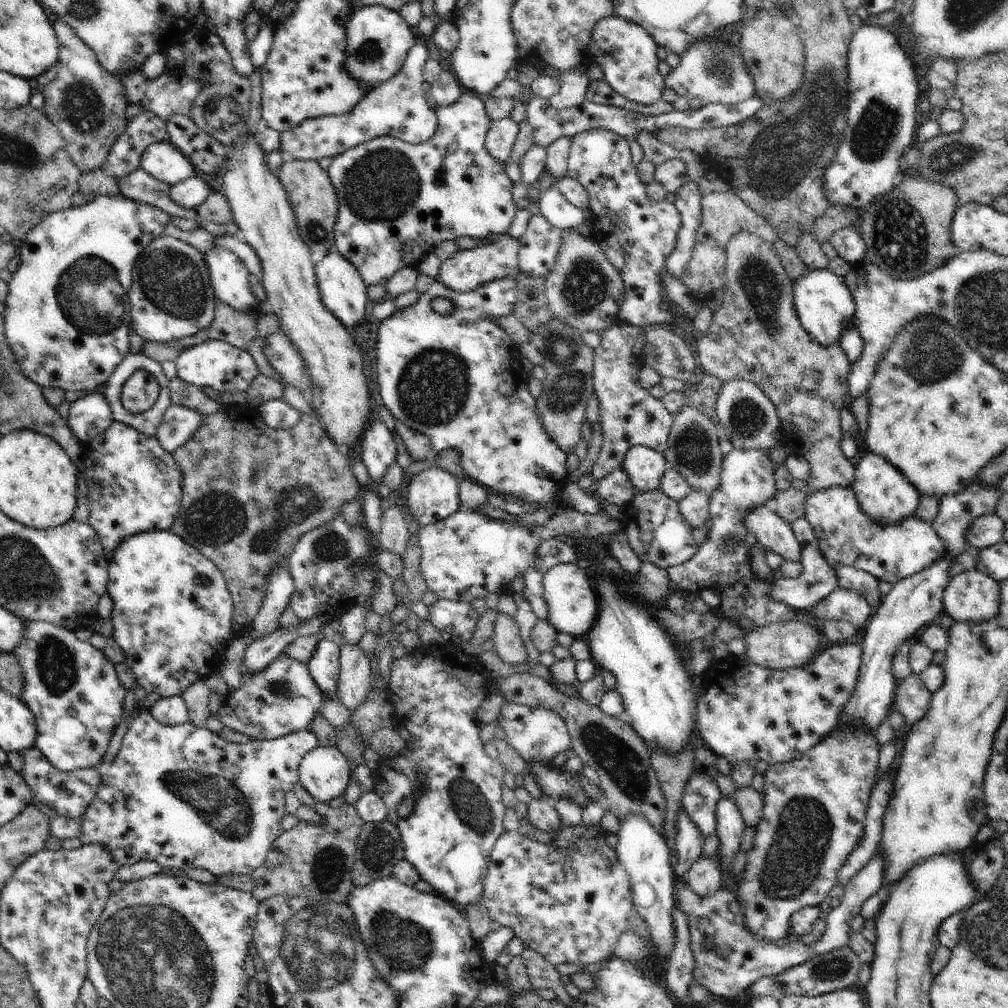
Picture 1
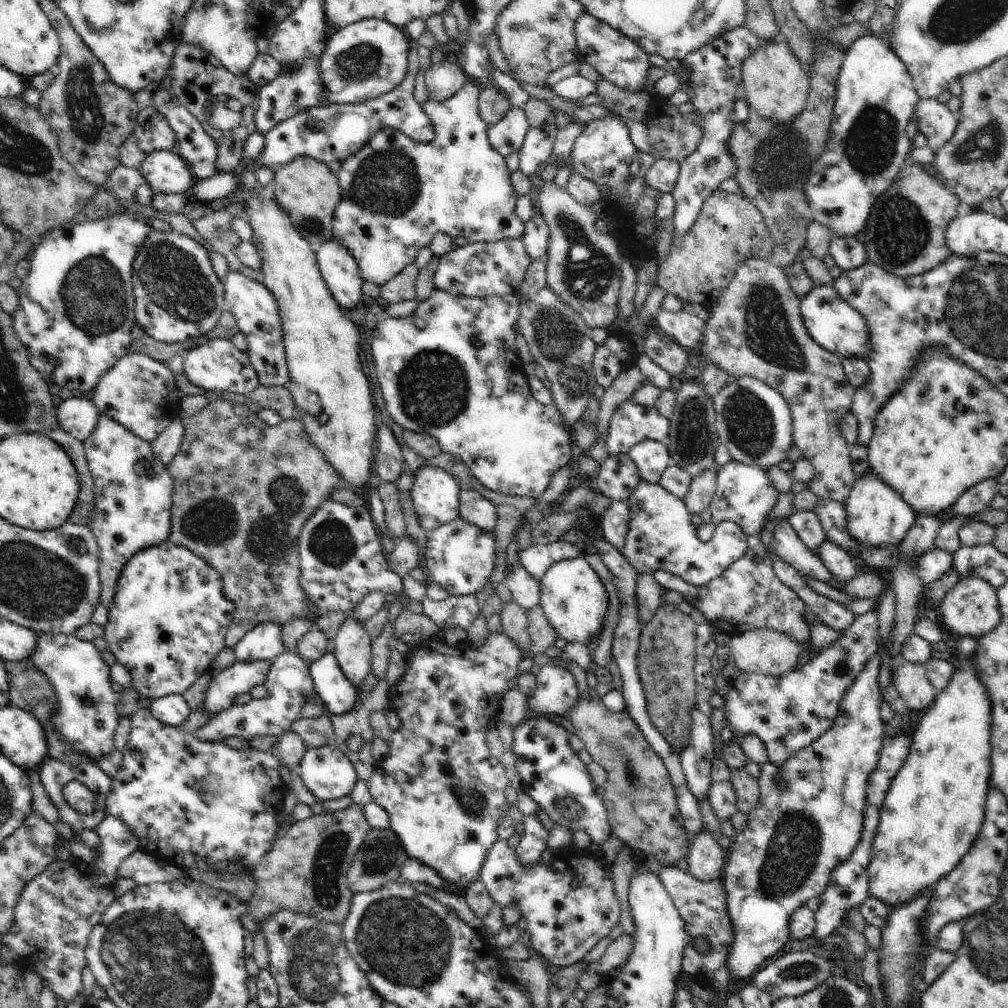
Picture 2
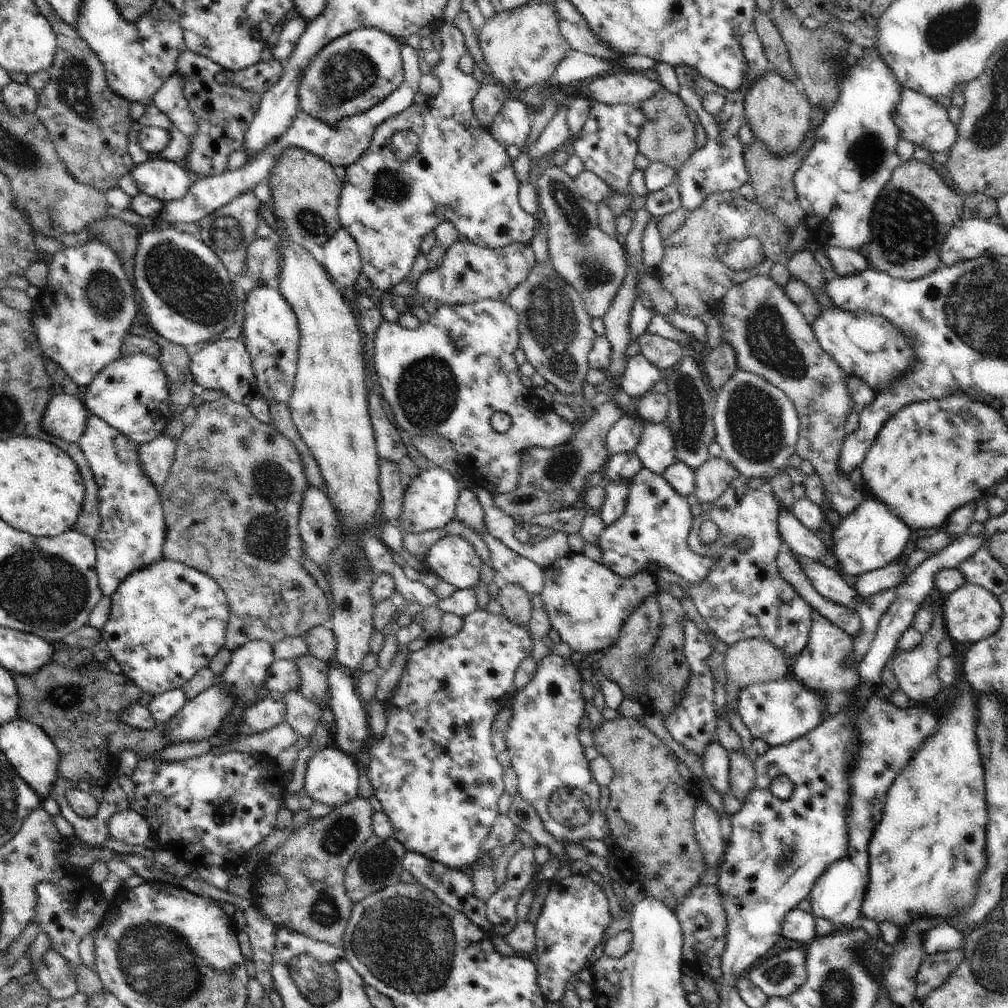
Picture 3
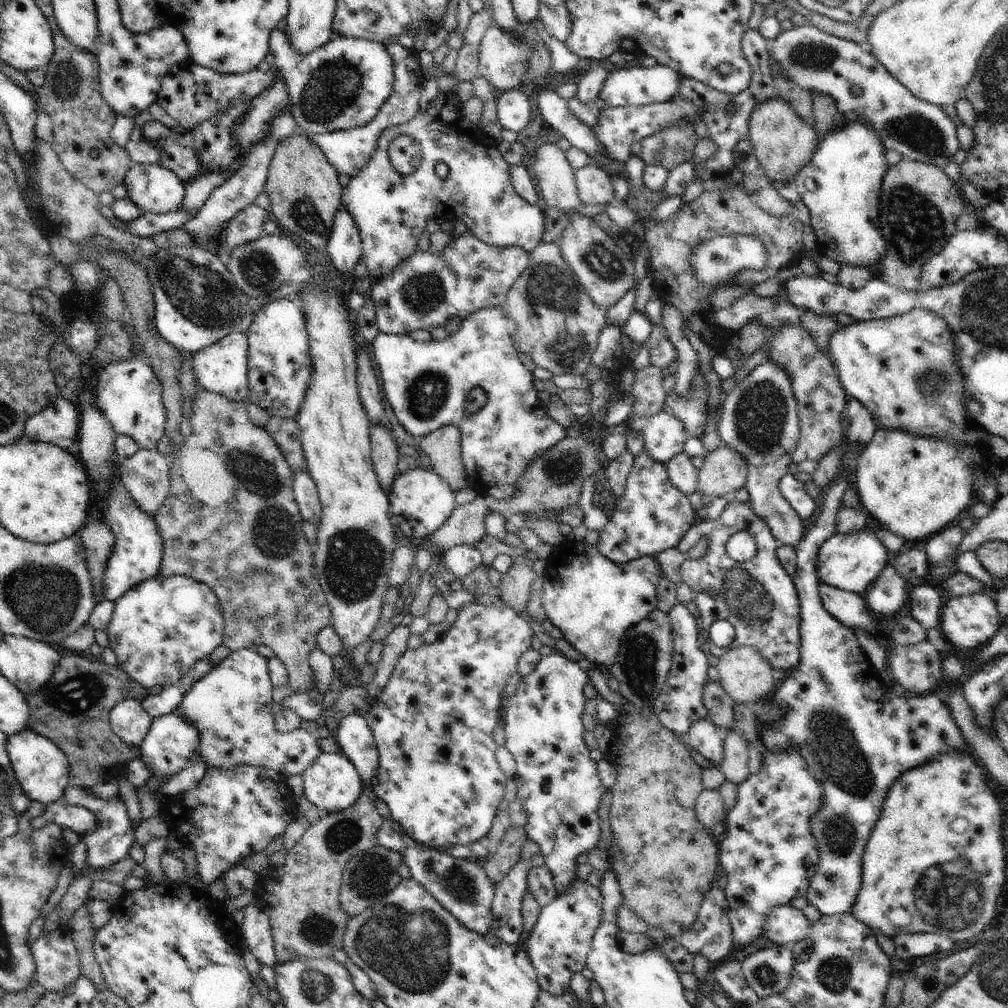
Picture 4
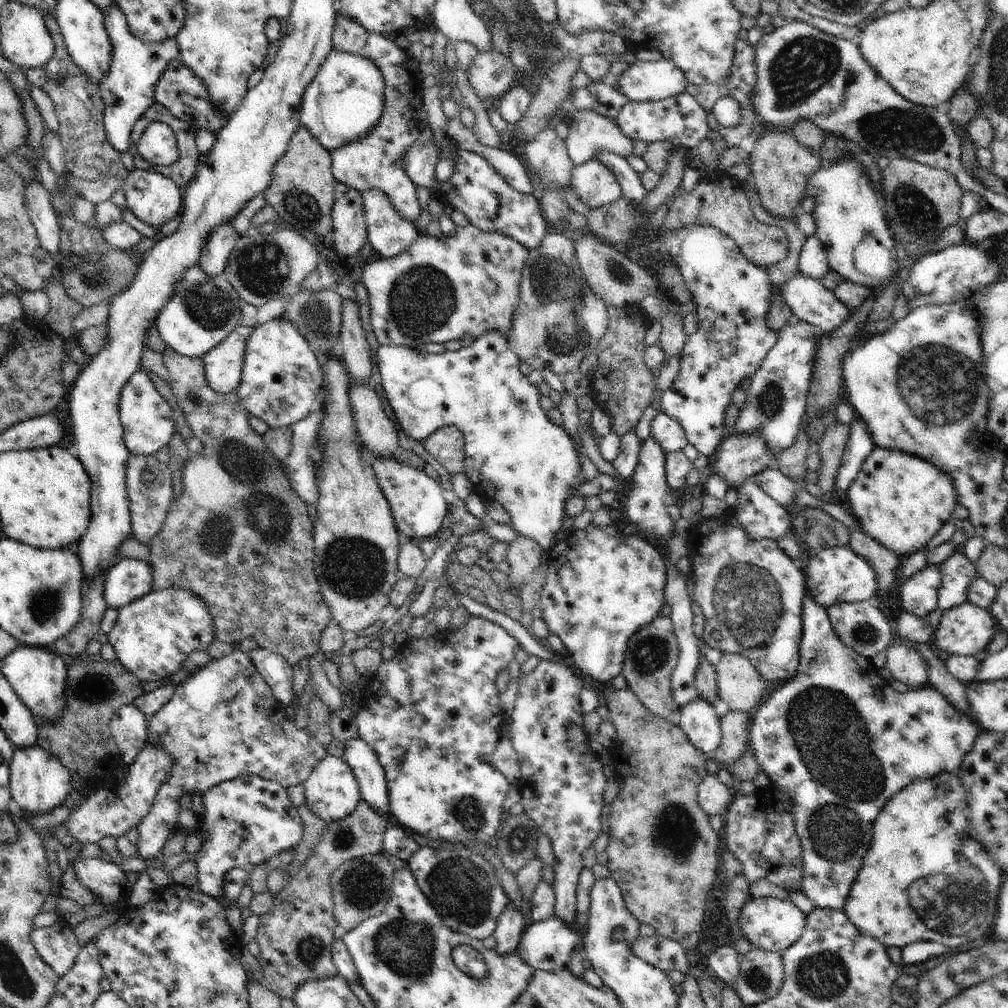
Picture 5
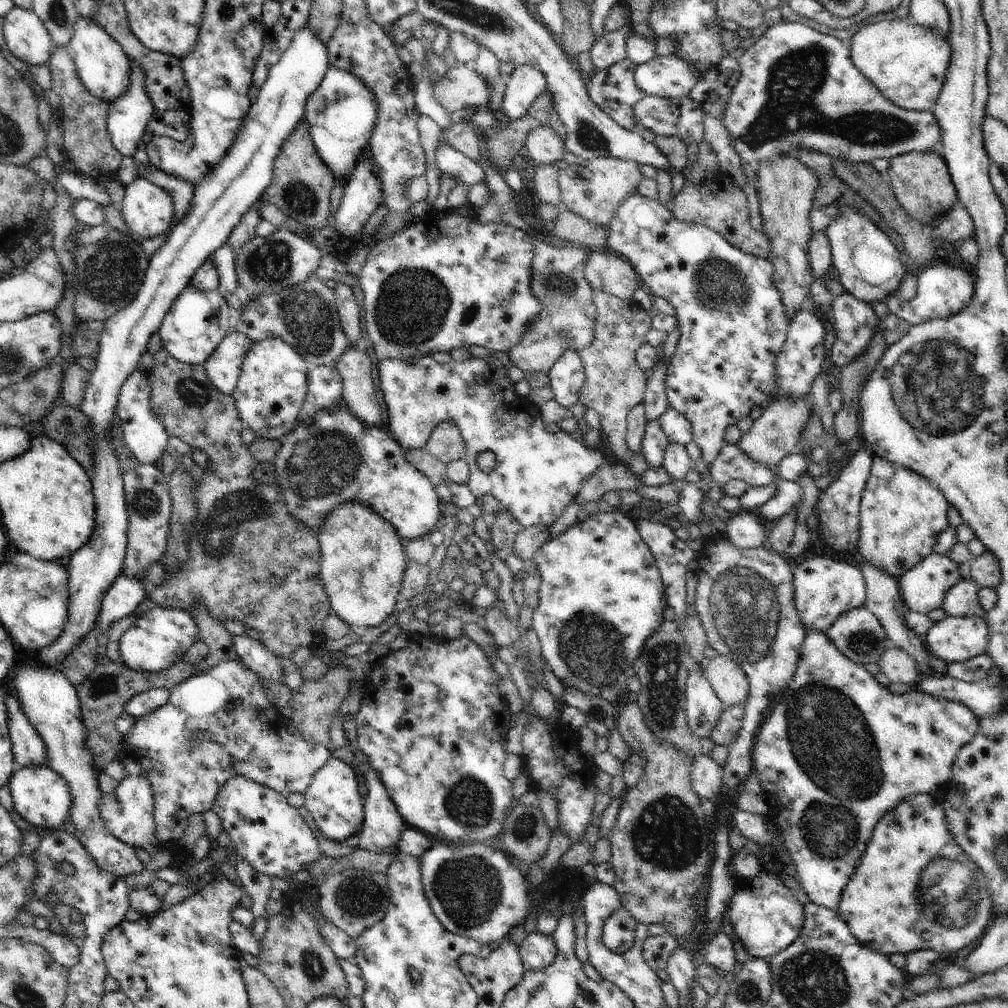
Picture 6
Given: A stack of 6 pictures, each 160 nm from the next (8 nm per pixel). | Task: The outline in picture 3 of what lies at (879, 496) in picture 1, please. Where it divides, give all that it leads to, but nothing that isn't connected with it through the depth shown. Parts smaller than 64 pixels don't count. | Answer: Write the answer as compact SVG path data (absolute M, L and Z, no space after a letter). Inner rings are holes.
M866 494L864 502L852 511L832 531L832 546L829 548L836 560L835 568L848 576L857 576L882 569L883 566L907 554L909 550L908 528L883 502Z

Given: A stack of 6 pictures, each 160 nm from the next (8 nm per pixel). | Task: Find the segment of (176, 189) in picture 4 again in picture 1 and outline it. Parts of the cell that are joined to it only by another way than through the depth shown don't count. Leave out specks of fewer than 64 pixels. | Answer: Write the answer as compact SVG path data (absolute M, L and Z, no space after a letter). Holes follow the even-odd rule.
M166 141L148 146L141 156L140 167L170 186L192 177L196 170L181 150Z

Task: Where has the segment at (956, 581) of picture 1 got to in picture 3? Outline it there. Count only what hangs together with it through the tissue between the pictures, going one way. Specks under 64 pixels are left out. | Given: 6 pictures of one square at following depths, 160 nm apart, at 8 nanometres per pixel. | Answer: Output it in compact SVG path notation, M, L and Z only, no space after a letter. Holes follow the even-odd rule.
M966 582L947 596L943 615L947 636L955 644L970 642L973 645L992 636L1000 628L1003 610L997 596L984 587Z

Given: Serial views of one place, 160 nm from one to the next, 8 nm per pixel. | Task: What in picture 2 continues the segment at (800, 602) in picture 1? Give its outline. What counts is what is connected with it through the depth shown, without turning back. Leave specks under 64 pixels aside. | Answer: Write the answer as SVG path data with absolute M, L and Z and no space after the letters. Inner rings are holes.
M798 510L798 512L793 512L787 520L798 534L800 541L806 544L806 548L812 554L816 554L816 550L826 541L826 532L824 532L814 511L802 512L802 510Z

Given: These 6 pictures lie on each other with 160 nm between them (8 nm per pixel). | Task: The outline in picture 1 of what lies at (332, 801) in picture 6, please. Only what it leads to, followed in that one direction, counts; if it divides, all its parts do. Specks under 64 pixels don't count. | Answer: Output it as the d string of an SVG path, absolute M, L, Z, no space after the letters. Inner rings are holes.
M336 745L313 748L299 764L300 784L315 798L318 803L329 803L333 798L344 795L344 790L350 782L349 760L338 750Z

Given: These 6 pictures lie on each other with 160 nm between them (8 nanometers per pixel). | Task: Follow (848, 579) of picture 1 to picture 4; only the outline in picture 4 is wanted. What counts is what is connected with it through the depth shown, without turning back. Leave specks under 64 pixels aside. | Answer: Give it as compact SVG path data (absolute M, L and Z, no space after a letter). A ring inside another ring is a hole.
M773 360L766 361L758 365L738 384L735 384L732 392L723 394L722 404L718 412L717 431L721 444L731 446L738 453L743 454L744 458L748 461L749 473L744 487L748 490L748 502L754 514L768 525L774 538L777 538L784 545L796 548L806 535L806 528L803 524L804 520L797 515L797 512L782 496L778 488L780 479L788 473L787 468L793 460L793 454L796 450L801 431L797 400L793 393L791 376L783 366L780 366L780 363Z

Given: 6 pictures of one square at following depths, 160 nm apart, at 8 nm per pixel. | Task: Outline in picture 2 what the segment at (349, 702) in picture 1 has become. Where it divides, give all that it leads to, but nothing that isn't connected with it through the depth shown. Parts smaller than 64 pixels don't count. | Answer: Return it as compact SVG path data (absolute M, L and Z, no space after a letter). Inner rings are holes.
M353 612L342 622L334 638L333 654L344 676L352 686L360 690L372 672L371 640Z

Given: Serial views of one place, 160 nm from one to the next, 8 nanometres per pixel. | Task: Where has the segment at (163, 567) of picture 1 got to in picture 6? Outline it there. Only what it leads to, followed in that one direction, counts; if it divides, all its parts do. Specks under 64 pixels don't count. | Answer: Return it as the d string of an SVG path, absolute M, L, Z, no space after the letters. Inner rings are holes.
M154 605L154 608L138 617L135 624L122 635L119 653L126 667L135 671L157 673L182 659L182 655L198 639L198 631L199 628L188 610Z

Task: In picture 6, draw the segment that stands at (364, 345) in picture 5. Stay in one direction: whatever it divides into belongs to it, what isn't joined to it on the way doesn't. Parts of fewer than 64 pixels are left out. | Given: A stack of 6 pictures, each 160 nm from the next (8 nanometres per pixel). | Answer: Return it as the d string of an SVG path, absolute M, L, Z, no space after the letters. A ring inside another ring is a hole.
M337 283L335 290L335 303L339 312L339 319L343 331L350 345L359 346L358 341L362 334L362 308L357 301L353 290L343 283Z

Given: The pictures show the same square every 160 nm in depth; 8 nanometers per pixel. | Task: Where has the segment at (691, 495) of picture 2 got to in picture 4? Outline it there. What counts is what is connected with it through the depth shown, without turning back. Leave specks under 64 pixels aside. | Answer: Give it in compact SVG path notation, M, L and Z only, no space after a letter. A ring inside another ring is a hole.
M720 444L705 458L702 468L698 471L698 491L714 500L727 497L745 486L748 469L749 464L743 454L731 446Z

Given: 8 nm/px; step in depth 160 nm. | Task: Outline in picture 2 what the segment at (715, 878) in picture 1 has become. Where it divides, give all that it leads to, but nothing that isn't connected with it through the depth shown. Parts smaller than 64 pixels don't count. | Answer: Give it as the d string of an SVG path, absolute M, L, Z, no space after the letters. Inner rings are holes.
M702 830L691 844L688 852L688 873L700 882L714 882L723 878L728 851L722 849L718 840Z

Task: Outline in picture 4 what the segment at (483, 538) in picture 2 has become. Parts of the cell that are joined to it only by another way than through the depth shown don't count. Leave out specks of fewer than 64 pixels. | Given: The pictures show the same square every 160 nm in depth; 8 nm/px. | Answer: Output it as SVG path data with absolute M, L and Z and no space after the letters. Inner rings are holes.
M461 544L444 551L443 561L443 568L458 576L457 583L462 584L468 581L468 575L482 564L483 558L477 546Z

